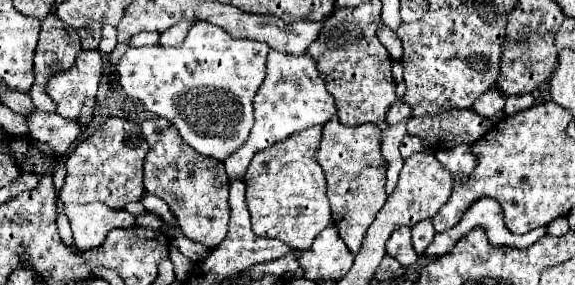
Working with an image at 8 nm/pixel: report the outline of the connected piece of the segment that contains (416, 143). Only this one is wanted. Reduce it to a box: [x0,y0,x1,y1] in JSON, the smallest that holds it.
[401,136,433,158]

